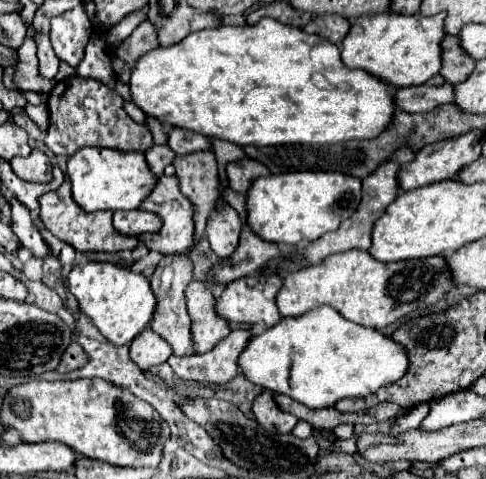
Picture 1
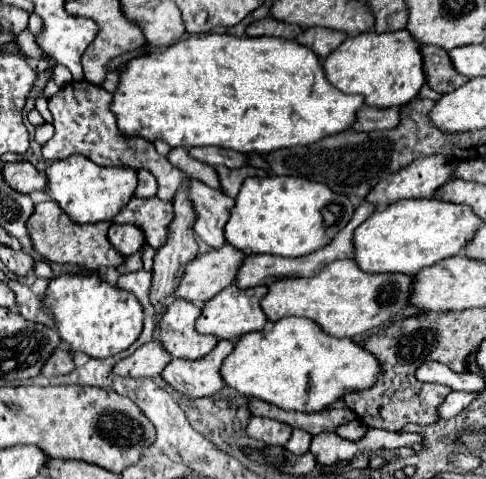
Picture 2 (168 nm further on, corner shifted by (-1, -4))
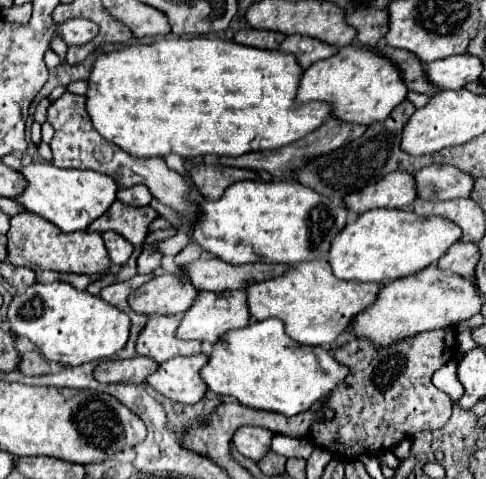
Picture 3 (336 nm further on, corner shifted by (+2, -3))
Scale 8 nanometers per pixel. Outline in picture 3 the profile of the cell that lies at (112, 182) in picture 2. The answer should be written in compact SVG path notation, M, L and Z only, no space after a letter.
M31 163L21 169L21 175L27 179L27 187L15 201L25 211L57 225L63 233L85 231L93 219L101 217L111 207L117 195L117 183L95 171L59 169L53 163Z

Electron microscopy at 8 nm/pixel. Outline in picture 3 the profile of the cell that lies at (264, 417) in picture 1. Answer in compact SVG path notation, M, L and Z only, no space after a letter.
M241 427L233 435L233 447L247 459L259 461L271 449L271 431L261 427Z

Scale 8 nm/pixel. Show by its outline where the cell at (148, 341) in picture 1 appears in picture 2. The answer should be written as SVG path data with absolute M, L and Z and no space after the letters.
M146 342L142 344L132 356L120 360L114 368L114 372L118 376L132 376L132 378L140 378L140 376L158 376L162 374L164 366L172 360L172 356L164 350L164 346L160 342Z

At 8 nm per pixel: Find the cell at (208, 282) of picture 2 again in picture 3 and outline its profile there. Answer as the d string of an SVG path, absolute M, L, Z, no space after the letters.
M181 271L165 273L129 295L129 307L141 315L179 315L189 309L197 297L191 283L181 279Z

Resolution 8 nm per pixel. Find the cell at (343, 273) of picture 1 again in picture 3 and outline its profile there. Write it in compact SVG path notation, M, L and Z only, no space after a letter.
M327 261L317 263L297 263L287 269L283 275L253 283L247 289L247 307L251 319L269 319L277 317L285 323L285 333L301 345L331 345L337 335L347 331L349 319L357 311L365 309L373 299L377 299L377 283L353 283L339 281Z

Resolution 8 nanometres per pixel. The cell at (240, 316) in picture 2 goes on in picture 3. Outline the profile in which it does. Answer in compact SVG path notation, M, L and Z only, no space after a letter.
M225 291L225 293L197 293L193 305L183 313L183 319L175 331L177 339L197 339L201 343L215 343L225 331L241 329L249 325L249 309L245 303L245 291Z

